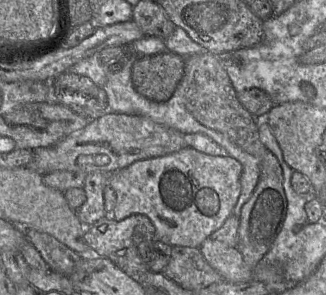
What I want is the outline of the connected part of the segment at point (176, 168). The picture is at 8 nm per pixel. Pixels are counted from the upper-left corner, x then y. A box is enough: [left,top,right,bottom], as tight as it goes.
[108,146,242,248]

